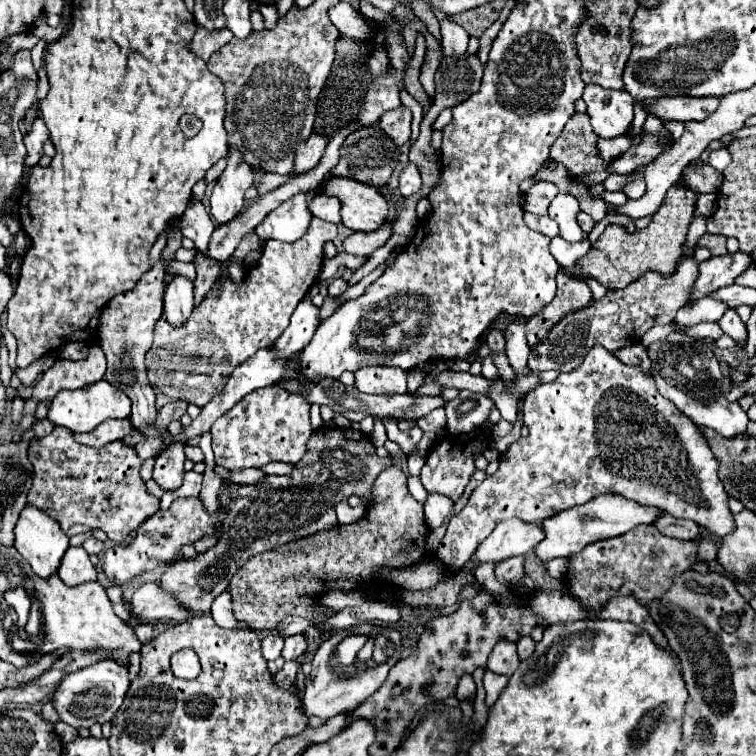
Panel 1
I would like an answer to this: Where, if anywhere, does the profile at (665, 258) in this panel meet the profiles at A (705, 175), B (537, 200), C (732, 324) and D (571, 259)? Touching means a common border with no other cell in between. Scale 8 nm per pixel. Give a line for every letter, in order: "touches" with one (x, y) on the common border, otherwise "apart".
A: touches (687, 187)
B: apart
C: apart
D: touches (583, 256)

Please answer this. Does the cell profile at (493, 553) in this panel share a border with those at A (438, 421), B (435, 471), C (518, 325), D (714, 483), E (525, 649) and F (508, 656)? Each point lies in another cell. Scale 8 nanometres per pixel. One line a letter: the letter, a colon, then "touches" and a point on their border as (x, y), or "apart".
A: apart
B: apart
C: apart
D: touches (494, 528)
E: apart
F: apart

